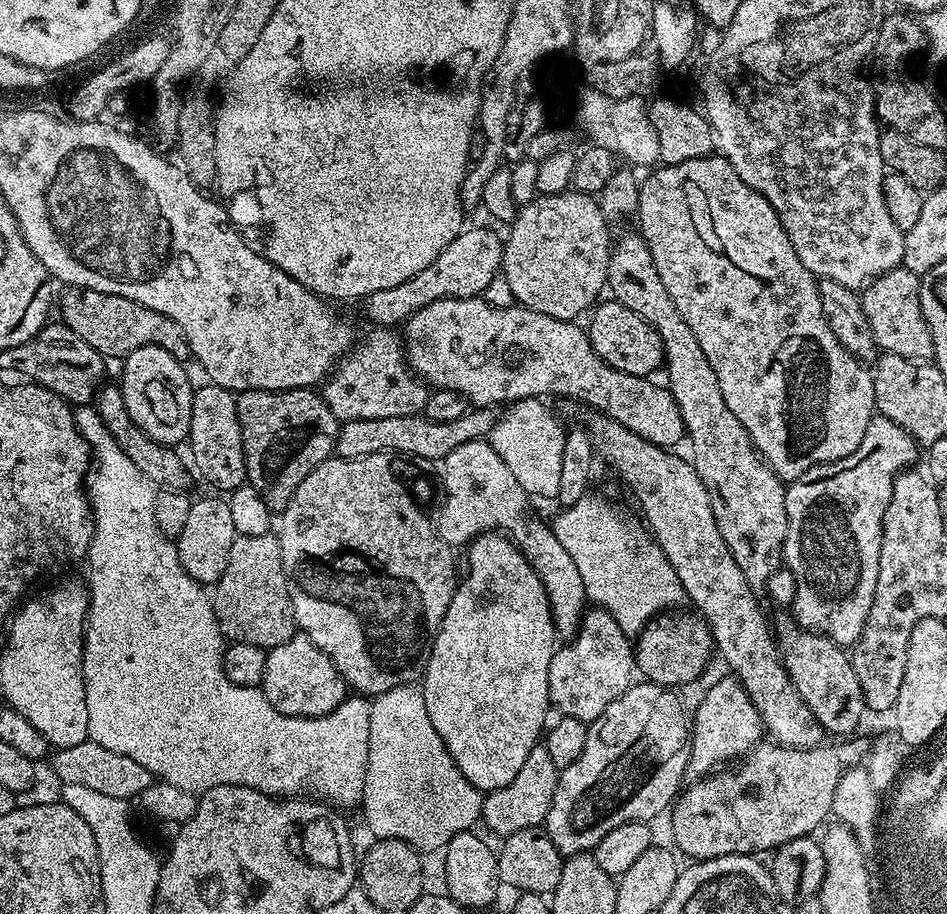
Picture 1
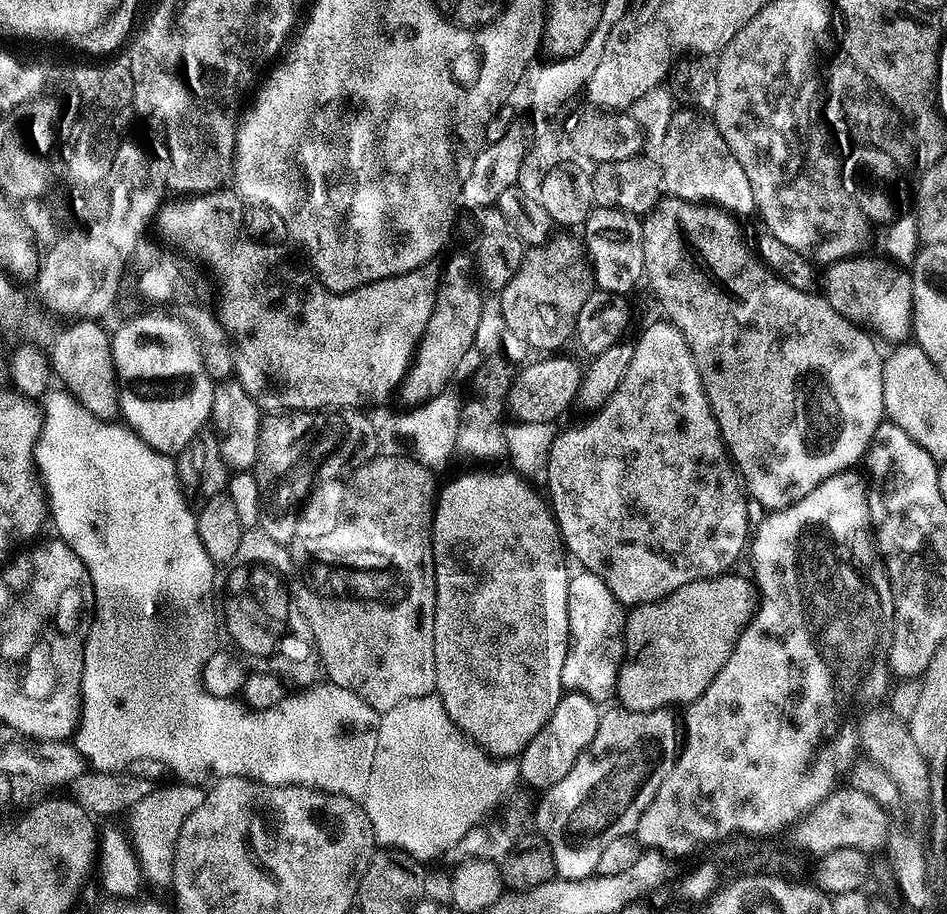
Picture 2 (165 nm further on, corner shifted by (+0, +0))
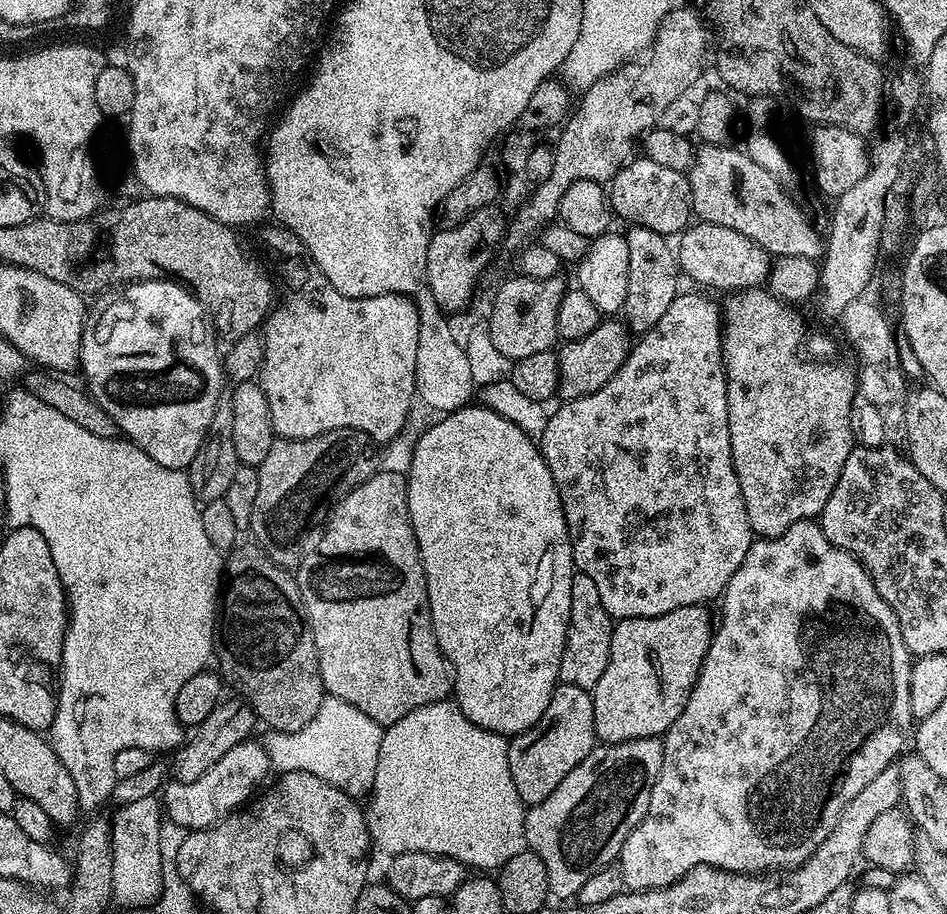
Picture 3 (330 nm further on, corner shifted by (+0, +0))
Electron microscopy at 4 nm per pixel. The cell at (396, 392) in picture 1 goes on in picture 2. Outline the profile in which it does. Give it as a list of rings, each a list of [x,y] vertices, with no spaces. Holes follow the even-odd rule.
[[[452,264],[446,268],[440,282],[440,289],[436,291],[436,305],[430,314],[430,320],[426,322],[424,333],[420,335],[419,343],[416,345],[412,361],[408,366],[408,372],[399,383],[398,395],[400,394],[400,400],[404,406],[425,403],[452,384],[452,375],[455,374],[456,367],[463,362],[464,355],[472,348],[472,343],[477,343],[478,340],[476,331],[482,314],[482,295],[480,296],[481,289],[476,288],[464,277],[464,272],[458,265]]]

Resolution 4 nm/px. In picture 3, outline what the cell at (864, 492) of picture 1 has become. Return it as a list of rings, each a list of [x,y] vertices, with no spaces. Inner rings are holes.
[[[800,520],[794,526],[790,526],[790,530],[786,530],[780,536],[760,538],[753,542],[750,546],[750,550],[746,554],[746,558],[742,558],[742,566],[738,566],[738,570],[734,570],[730,582],[725,586],[722,595],[719,597],[718,605],[719,604],[720,616],[718,612],[718,623],[715,625],[712,633],[712,641],[708,646],[708,653],[704,656],[700,672],[696,675],[696,685],[690,690],[688,701],[682,710],[682,714],[678,714],[678,718],[674,718],[674,722],[668,727],[667,732],[665,732],[662,737],[664,746],[662,766],[658,770],[655,782],[652,784],[650,802],[648,803],[646,814],[638,822],[638,826],[634,826],[630,830],[630,834],[624,839],[620,847],[618,867],[620,875],[624,878],[624,888],[628,890],[665,888],[666,886],[670,886],[675,880],[686,875],[690,870],[697,868],[699,864],[710,864],[713,866],[744,866],[740,864],[756,864],[759,862],[760,856],[768,856],[771,854],[772,840],[788,840],[791,838],[792,832],[827,832],[834,826],[838,814],[848,805],[850,798],[854,798],[854,794],[858,794],[858,790],[862,790],[862,786],[867,786],[868,783],[874,782],[874,778],[878,778],[878,774],[882,774],[882,770],[889,768],[893,761],[901,755],[900,747],[904,744],[904,731],[906,731],[908,727],[909,731],[914,724],[914,717],[910,710],[910,674],[912,673],[913,657],[906,650],[906,646],[902,642],[902,630],[898,626],[896,616],[892,613],[890,605],[882,598],[882,594],[878,594],[874,582],[868,576],[868,571],[860,565],[860,561],[857,560],[855,556],[851,556],[846,550],[842,550],[829,542],[826,538],[826,534],[820,528],[819,523],[813,522],[812,520]]]

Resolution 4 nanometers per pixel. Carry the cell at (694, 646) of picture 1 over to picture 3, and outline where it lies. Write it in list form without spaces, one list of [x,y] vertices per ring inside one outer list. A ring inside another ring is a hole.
[[[704,604],[682,606],[657,616],[635,616],[620,620],[612,629],[610,658],[602,676],[590,691],[594,706],[594,730],[597,741],[604,744],[621,744],[627,740],[641,740],[647,736],[663,737],[668,727],[682,714],[688,695],[696,685],[696,675],[708,653],[714,631],[714,616],[707,612]]]

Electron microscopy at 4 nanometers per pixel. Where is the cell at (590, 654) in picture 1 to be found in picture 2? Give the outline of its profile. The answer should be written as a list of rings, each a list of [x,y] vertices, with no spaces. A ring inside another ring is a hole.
[[[576,570],[568,578],[566,610],[568,611],[568,649],[566,660],[562,662],[561,685],[567,691],[584,694],[586,698],[597,702],[605,702],[604,700],[608,699],[611,701],[618,682],[620,663],[624,660],[625,605],[620,604],[618,598],[614,598],[614,594],[610,594],[606,582],[602,582],[598,574]]]

